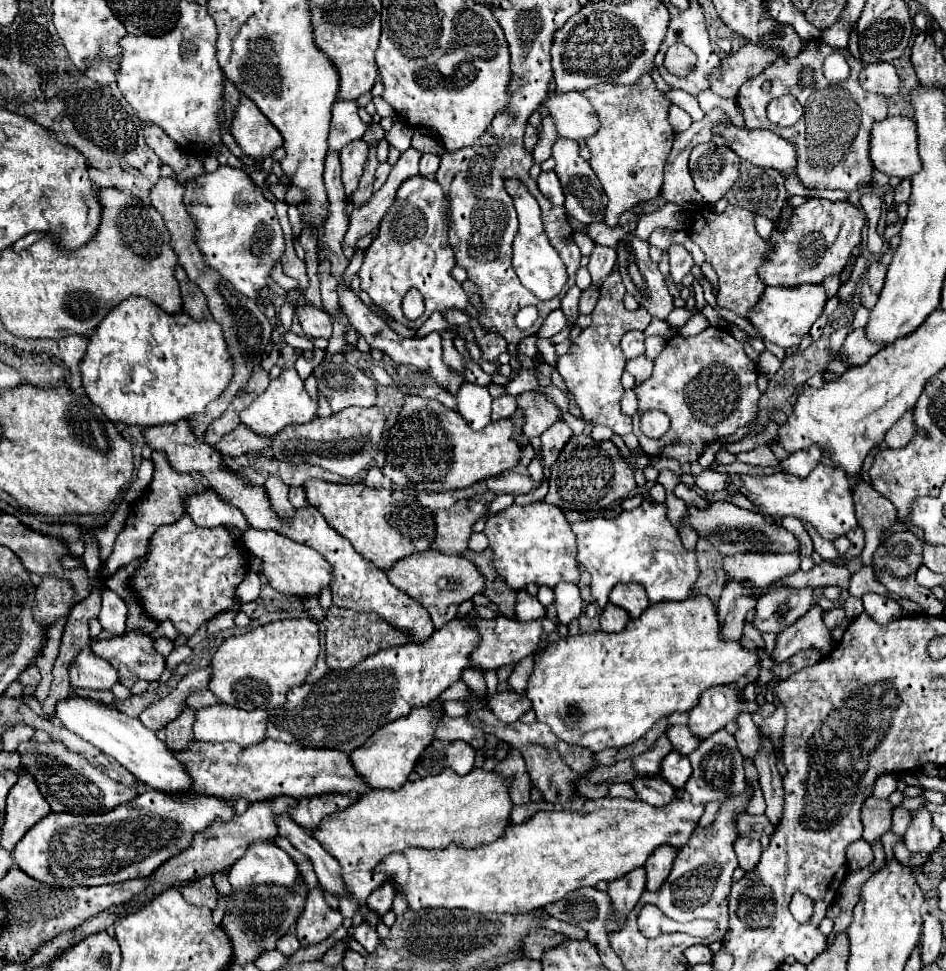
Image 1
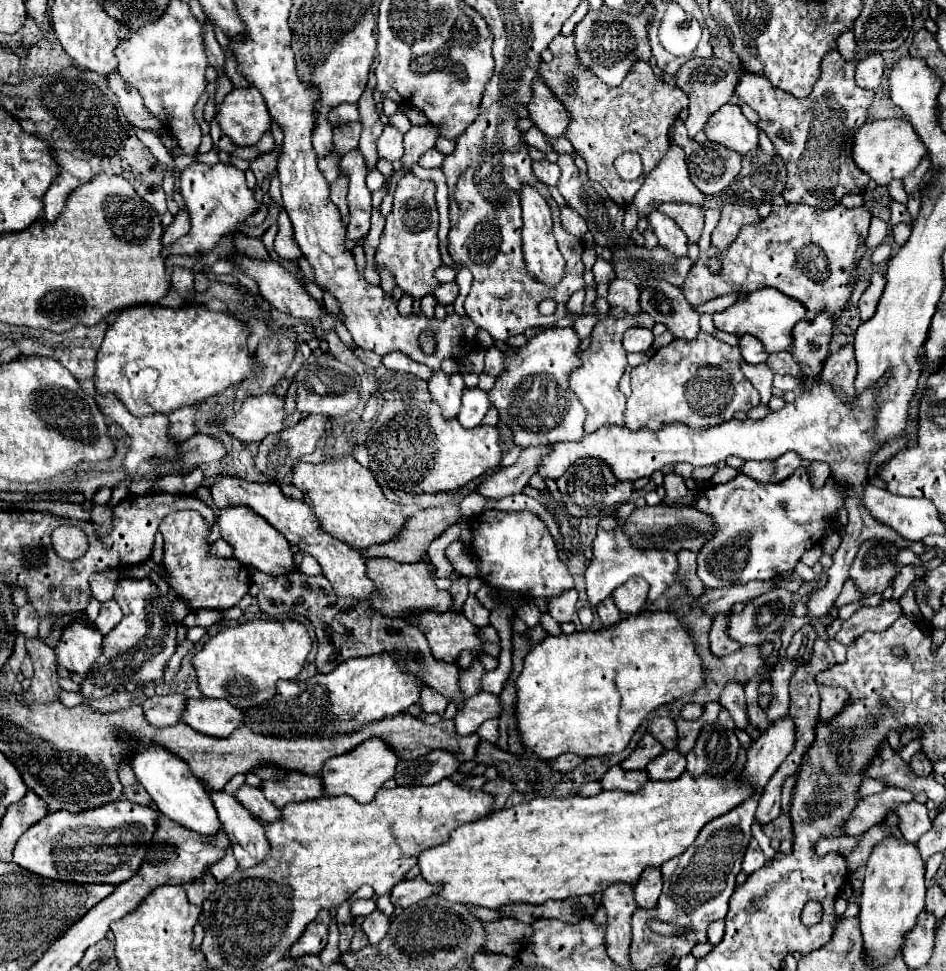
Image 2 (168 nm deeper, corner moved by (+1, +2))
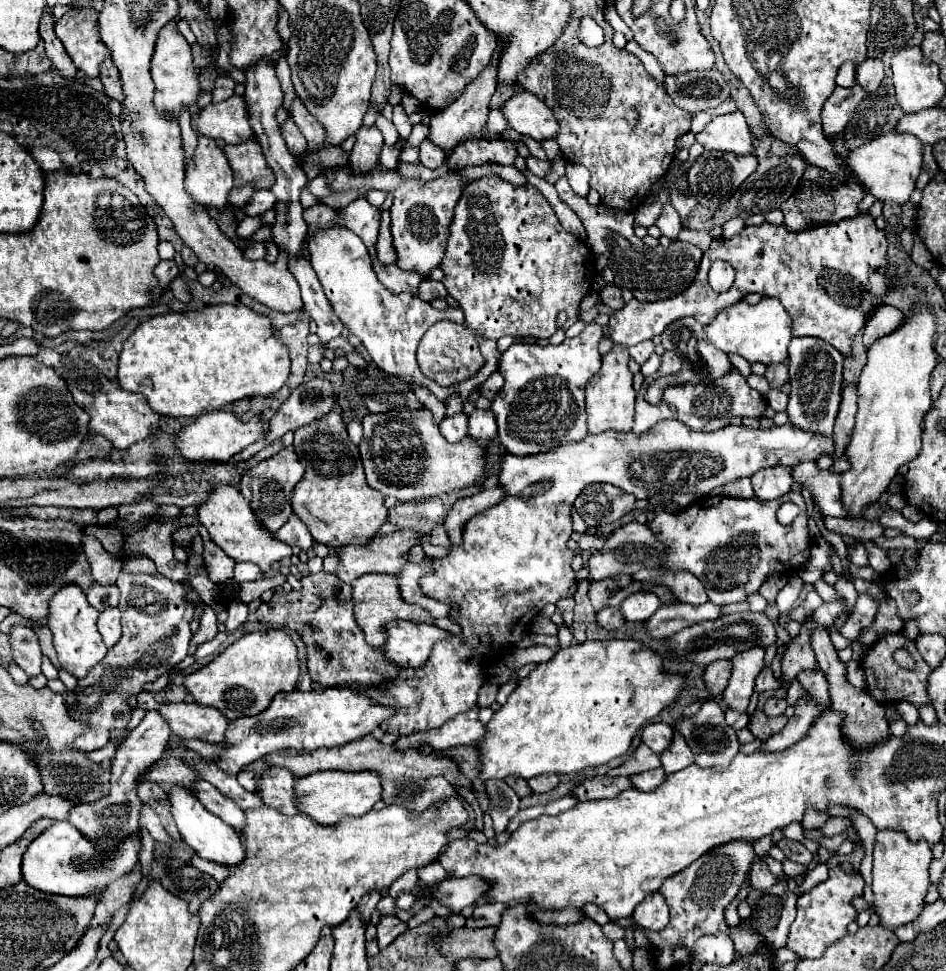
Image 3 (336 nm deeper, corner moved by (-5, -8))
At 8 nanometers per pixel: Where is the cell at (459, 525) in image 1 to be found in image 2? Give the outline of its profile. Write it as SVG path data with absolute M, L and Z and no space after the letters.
M454 503L418 511L406 519L404 527L388 543L368 547L362 553L366 557L388 557L400 563L416 563L420 551L428 551L434 537L454 525L458 517L460 509Z

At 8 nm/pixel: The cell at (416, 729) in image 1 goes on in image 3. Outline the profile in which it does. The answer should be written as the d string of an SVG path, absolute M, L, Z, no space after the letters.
M318 771L296 781L294 791L300 801L300 811L322 825L334 825L342 815L360 817L366 815L376 801L382 799L382 777L378 773L342 773L342 771Z

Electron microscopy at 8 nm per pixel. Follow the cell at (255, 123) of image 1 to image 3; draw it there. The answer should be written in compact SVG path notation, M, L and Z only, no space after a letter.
M230 97L222 103L210 103L200 111L198 133L210 139L224 139L228 145L238 145L254 137L244 97Z

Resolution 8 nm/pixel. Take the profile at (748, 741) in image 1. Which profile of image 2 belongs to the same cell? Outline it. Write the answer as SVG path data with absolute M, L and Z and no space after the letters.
M726 683L722 695L720 695L720 705L730 711L732 719L736 721L738 729L746 729L748 725L748 711L746 711L746 697L744 697L744 685L742 683Z

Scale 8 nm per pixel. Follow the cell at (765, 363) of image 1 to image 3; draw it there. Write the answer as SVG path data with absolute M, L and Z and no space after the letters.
M750 373L750 375L748 375L748 379L746 379L746 381L748 381L748 385L750 385L750 387L752 389L757 390L760 394L762 394L764 396L770 390L769 383L764 376L759 377L757 375L754 375L754 373Z

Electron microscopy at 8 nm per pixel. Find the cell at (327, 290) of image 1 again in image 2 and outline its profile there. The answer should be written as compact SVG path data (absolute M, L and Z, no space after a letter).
M340 173L340 177L330 185L330 199L332 199L332 203L340 209L340 215L342 215L342 217L348 213L346 191L348 191L348 177L346 177L344 173Z

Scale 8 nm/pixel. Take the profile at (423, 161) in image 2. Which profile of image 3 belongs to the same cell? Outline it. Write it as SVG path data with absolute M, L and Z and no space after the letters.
M422 141L422 145L420 145L420 163L424 167L438 169L444 161L446 161L446 157L444 157L442 149L438 149L436 145L432 145L428 141Z

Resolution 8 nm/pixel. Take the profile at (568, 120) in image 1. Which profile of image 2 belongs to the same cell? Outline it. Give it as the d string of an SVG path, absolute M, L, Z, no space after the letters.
M542 79L532 83L532 99L526 105L528 119L538 127L546 137L560 137L568 127L568 111L564 105L548 91Z

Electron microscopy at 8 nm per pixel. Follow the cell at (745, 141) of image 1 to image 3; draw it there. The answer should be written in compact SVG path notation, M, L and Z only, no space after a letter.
M742 111L714 117L704 131L696 135L696 141L708 151L730 151L736 155L754 153L752 133Z

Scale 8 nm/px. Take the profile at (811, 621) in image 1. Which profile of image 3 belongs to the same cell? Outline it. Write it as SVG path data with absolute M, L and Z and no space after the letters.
M848 661L846 663L846 673L848 673L848 681L856 687L856 689L860 689L860 687L864 687L864 679L862 679L862 669L860 669L860 665L858 665L858 661Z

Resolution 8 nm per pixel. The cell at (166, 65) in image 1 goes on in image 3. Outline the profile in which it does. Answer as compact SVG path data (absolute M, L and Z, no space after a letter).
M176 21L166 23L160 33L158 33L158 41L156 41L156 49L154 49L154 57L150 61L150 73L156 85L154 91L154 105L158 111L166 111L172 113L174 119L180 117L184 107L192 107L196 105L202 87L200 87L200 71L194 65L194 57L190 51L188 41L182 37L182 33L176 27Z

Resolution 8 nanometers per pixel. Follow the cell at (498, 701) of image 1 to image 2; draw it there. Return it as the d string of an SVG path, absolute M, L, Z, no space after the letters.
M480 691L462 703L454 715L454 725L460 735L472 735L486 719L492 717L500 717L500 699L498 695Z

